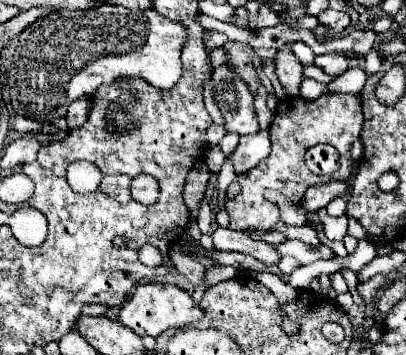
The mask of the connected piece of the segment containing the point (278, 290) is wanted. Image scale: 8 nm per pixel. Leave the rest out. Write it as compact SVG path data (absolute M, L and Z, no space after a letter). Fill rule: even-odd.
M256 271L256 279L262 283L262 285L266 285L276 297L278 297L278 301L280 303L288 303L288 301L292 301L292 299L296 299L296 289L292 289L288 283L284 283L278 275L274 275L274 273L270 273L270 271Z

